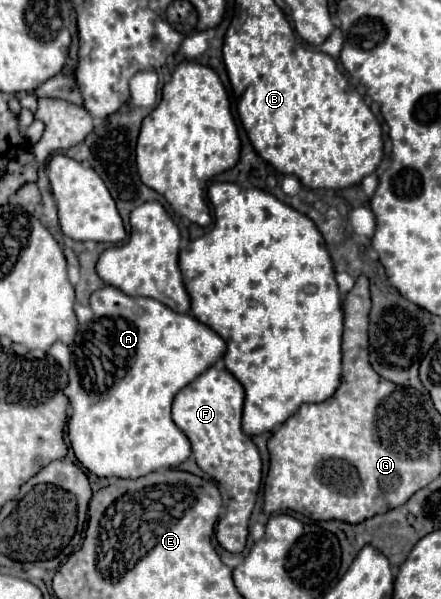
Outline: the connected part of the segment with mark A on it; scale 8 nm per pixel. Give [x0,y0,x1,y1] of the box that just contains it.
[64,285,226,479]

